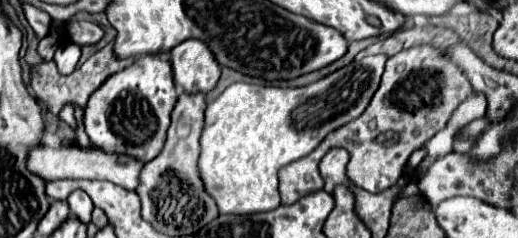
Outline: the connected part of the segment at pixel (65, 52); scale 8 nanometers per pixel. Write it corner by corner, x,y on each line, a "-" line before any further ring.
73,42
59,46
54,55
54,61
61,75
72,73
81,56
81,48

